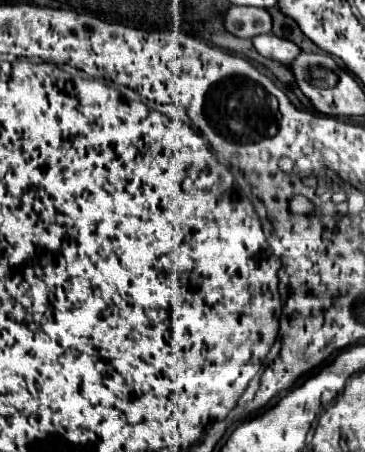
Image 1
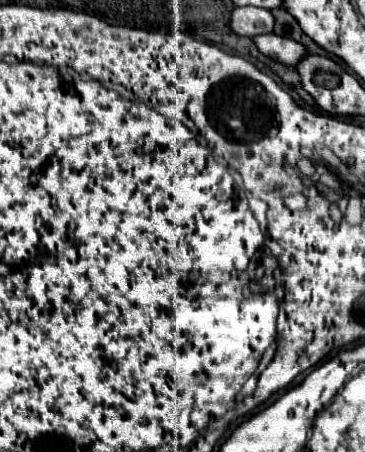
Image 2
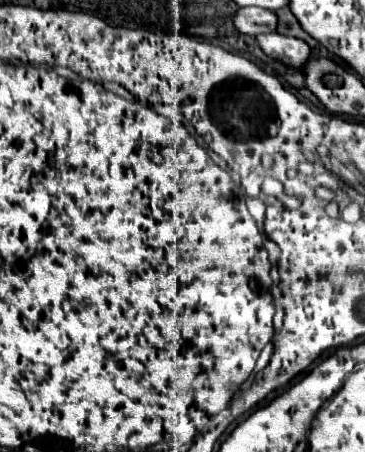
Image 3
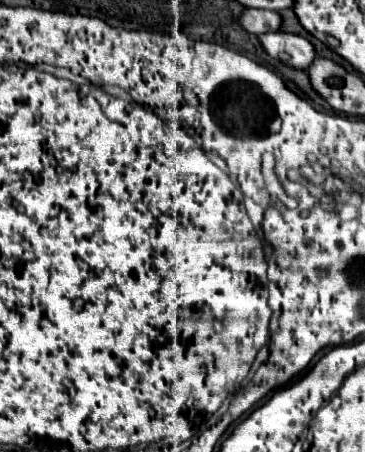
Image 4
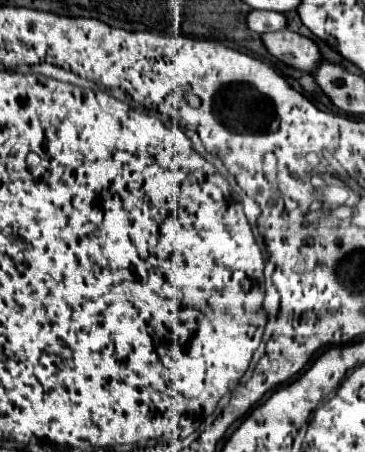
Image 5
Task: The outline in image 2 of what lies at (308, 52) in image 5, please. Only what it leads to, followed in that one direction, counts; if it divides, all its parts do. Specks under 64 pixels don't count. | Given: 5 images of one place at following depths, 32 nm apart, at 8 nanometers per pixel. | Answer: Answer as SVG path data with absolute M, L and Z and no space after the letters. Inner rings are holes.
M260 34L254 38L254 44L264 56L278 60L286 66L296 66L298 60L306 54L306 48L302 44L276 34Z

